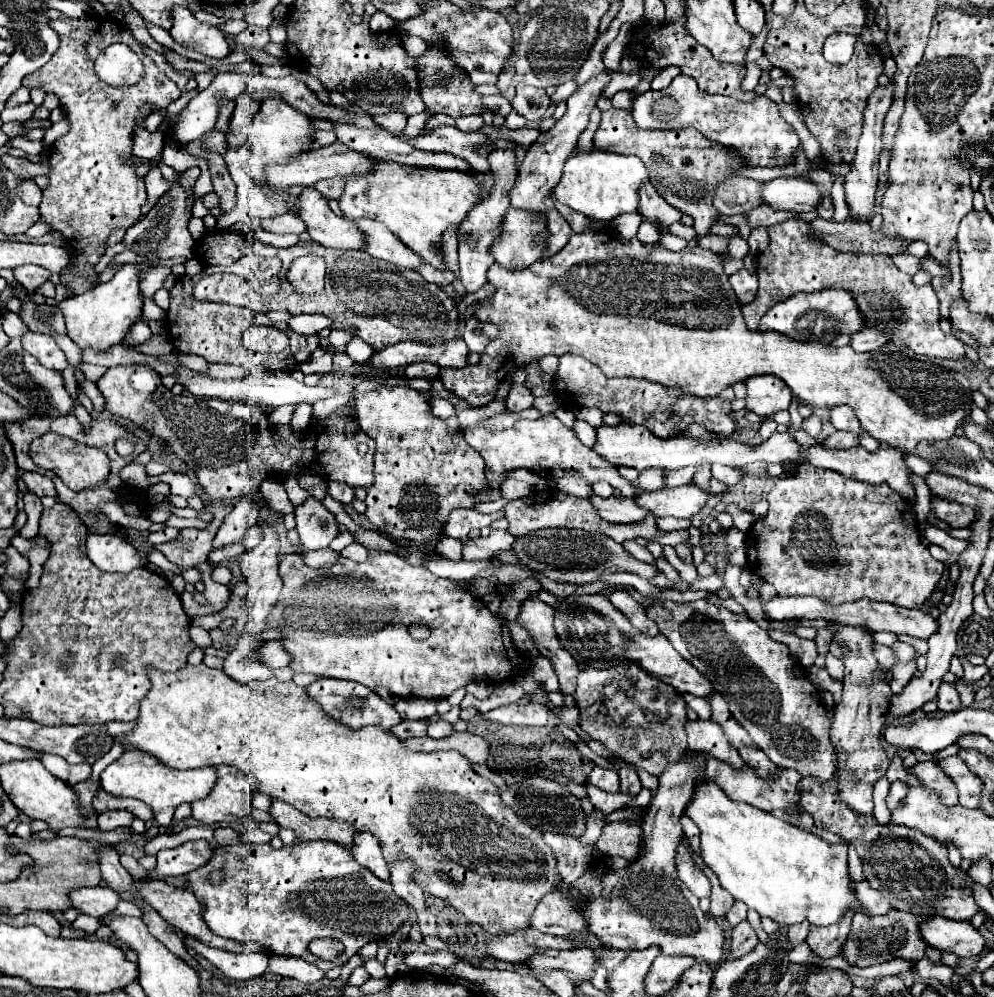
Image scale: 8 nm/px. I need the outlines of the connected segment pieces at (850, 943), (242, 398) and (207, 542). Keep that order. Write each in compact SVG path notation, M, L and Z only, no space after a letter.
M892 910L884 916L854 914L852 932L850 932L850 938L846 940L846 950L842 952L842 958L846 958L854 966L872 966L872 964L888 962L892 956L918 962L926 956L926 948L928 948L928 944L918 934L920 924L926 920L928 916L918 916L918 914L898 912L898 910Z
M180 366L178 370L178 376L176 376L178 382L182 382L182 386L186 390L190 390L194 396L200 396L200 398L222 398L222 400L238 400L238 402L256 402L256 404L264 404L264 406L282 406L282 404L300 404L300 402L306 402L306 404L314 404L318 400L324 400L324 398L330 398L334 396L334 388L324 388L324 386L306 386L302 380L296 380L292 374L282 374L282 376L274 376L270 372L264 372L264 378L242 378L242 380L230 380L230 382L216 382L216 380L210 380L198 372L192 372L184 366Z
M214 516L214 520L204 528L184 528L172 542L158 544L156 548L178 568L188 570L194 568L200 562L208 560L208 554L212 552L212 540L218 532L218 526L222 522L222 516Z

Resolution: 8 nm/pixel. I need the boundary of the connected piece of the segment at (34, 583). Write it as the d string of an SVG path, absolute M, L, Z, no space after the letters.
M22 536L12 538L12 546L30 560L30 578L26 580L24 588L34 590L40 586L40 576L42 576L42 566L48 560L50 554L50 542L44 536L36 536L32 540L26 540Z

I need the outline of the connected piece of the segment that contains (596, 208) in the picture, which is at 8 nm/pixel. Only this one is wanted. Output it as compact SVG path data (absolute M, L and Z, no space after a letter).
M590 152L570 156L564 166L562 180L554 188L554 198L576 212L586 214L598 222L610 222L624 212L638 210L638 188L648 180L646 166L642 166L640 158L622 156L612 152Z

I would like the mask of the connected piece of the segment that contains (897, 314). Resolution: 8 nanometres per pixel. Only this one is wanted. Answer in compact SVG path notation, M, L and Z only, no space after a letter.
M786 220L768 228L770 244L758 254L758 294L752 302L742 306L742 314L750 330L758 330L760 318L778 302L788 300L798 292L816 292L824 288L842 288L852 292L860 314L870 324L892 320L896 336L892 344L910 348L916 356L944 358L944 360L966 360L964 344L958 338L946 336L940 330L940 302L932 284L914 286L912 276L900 272L892 258L886 254L842 254L832 246L824 244L812 226L804 220Z

